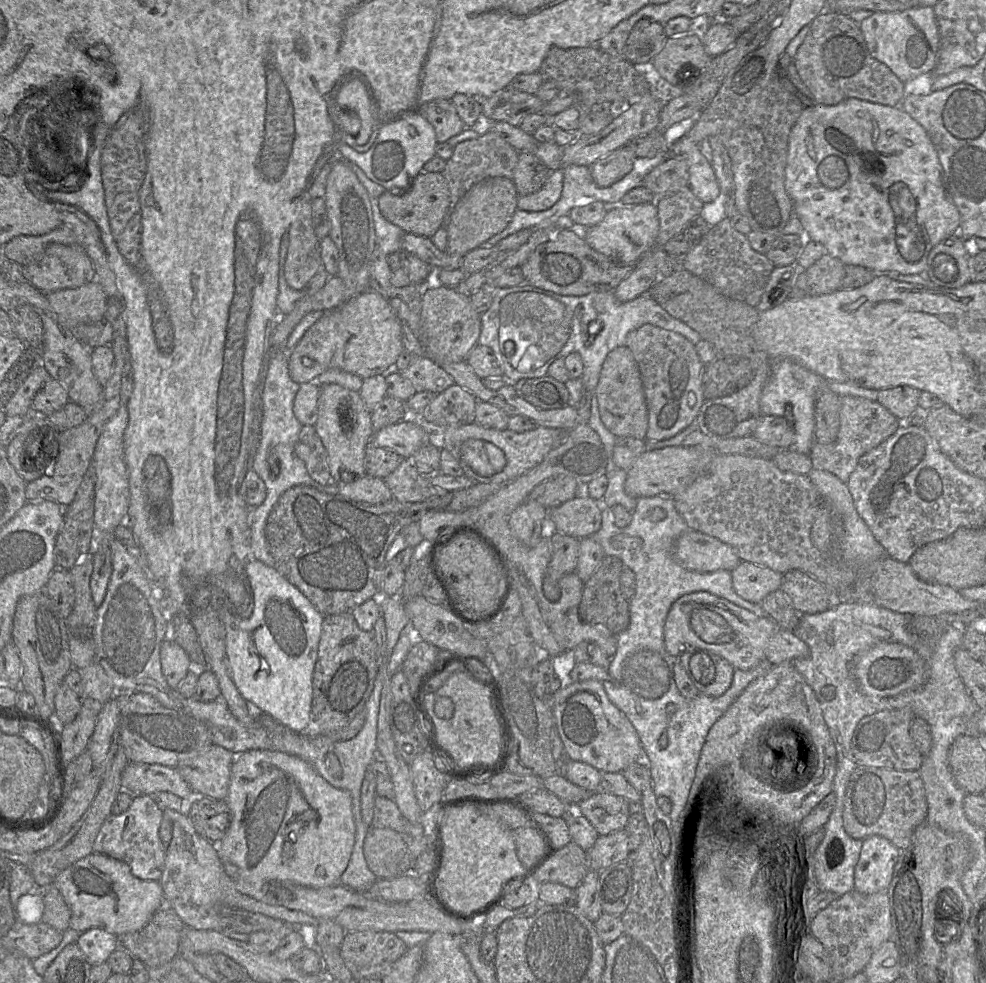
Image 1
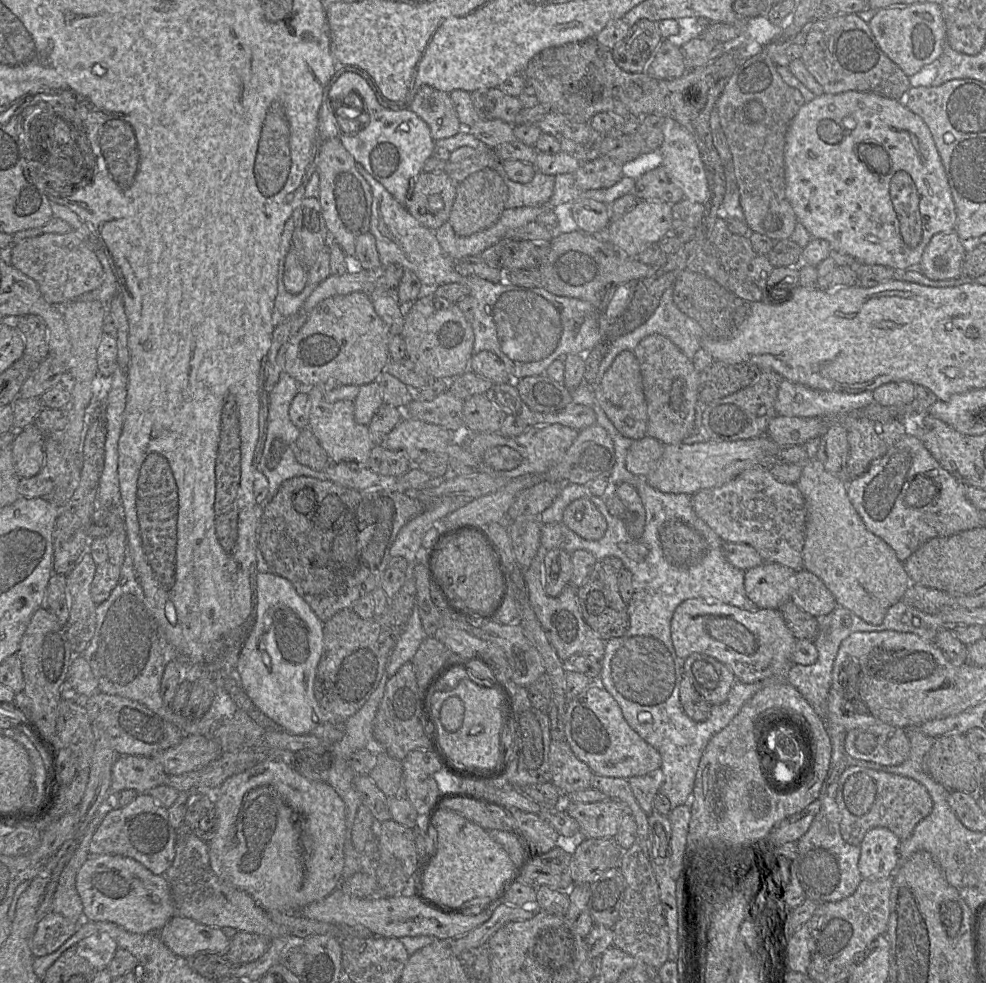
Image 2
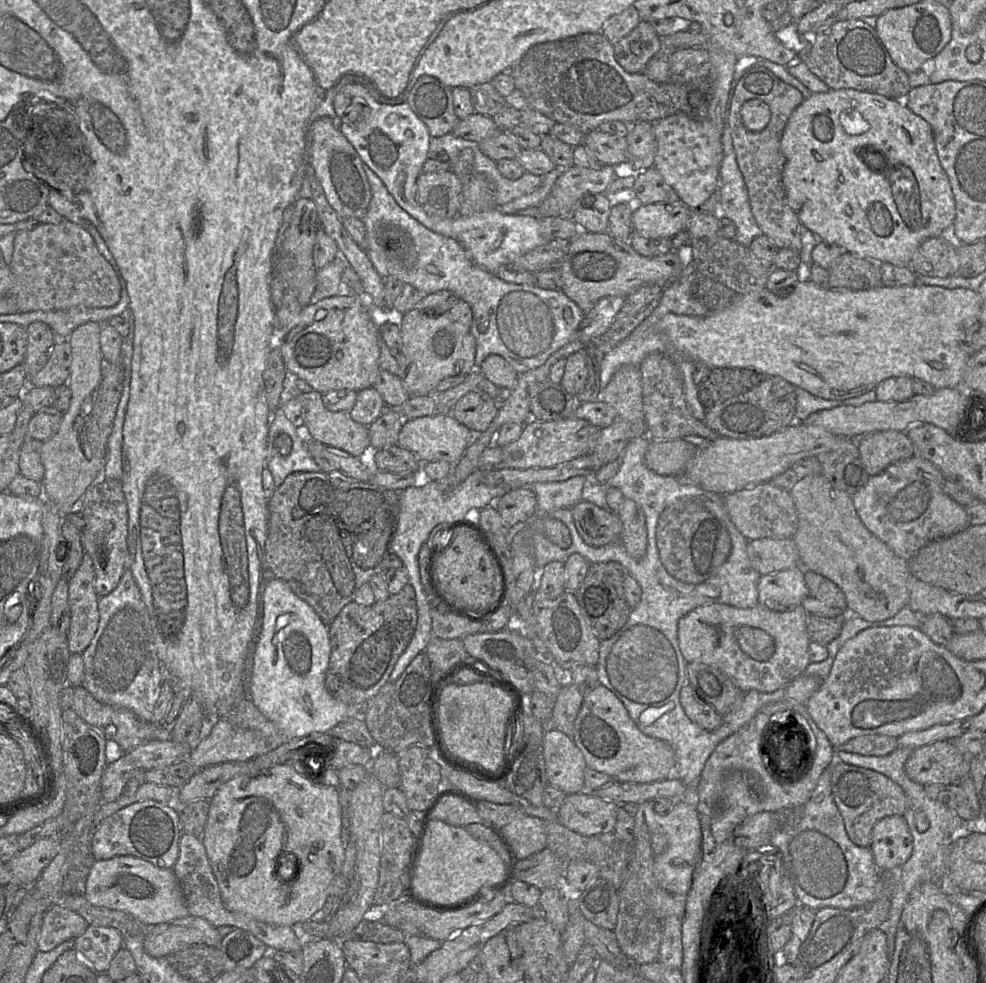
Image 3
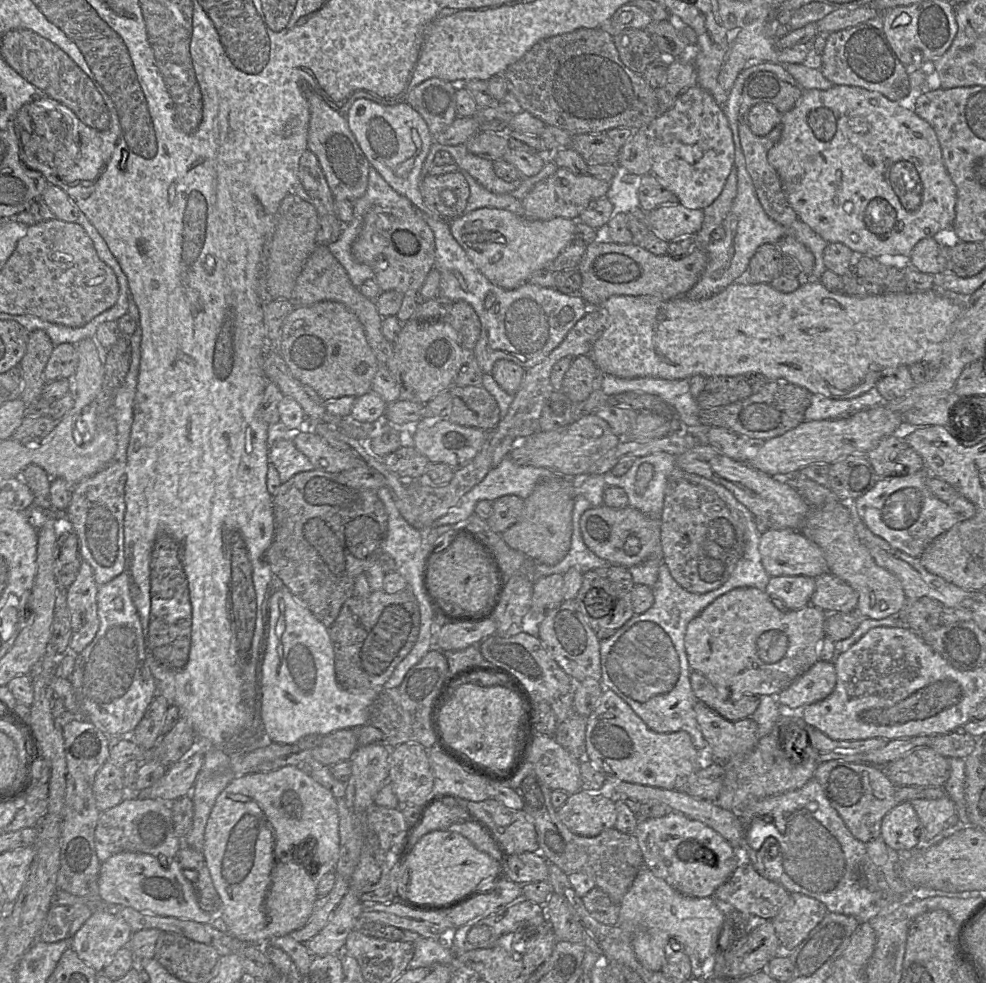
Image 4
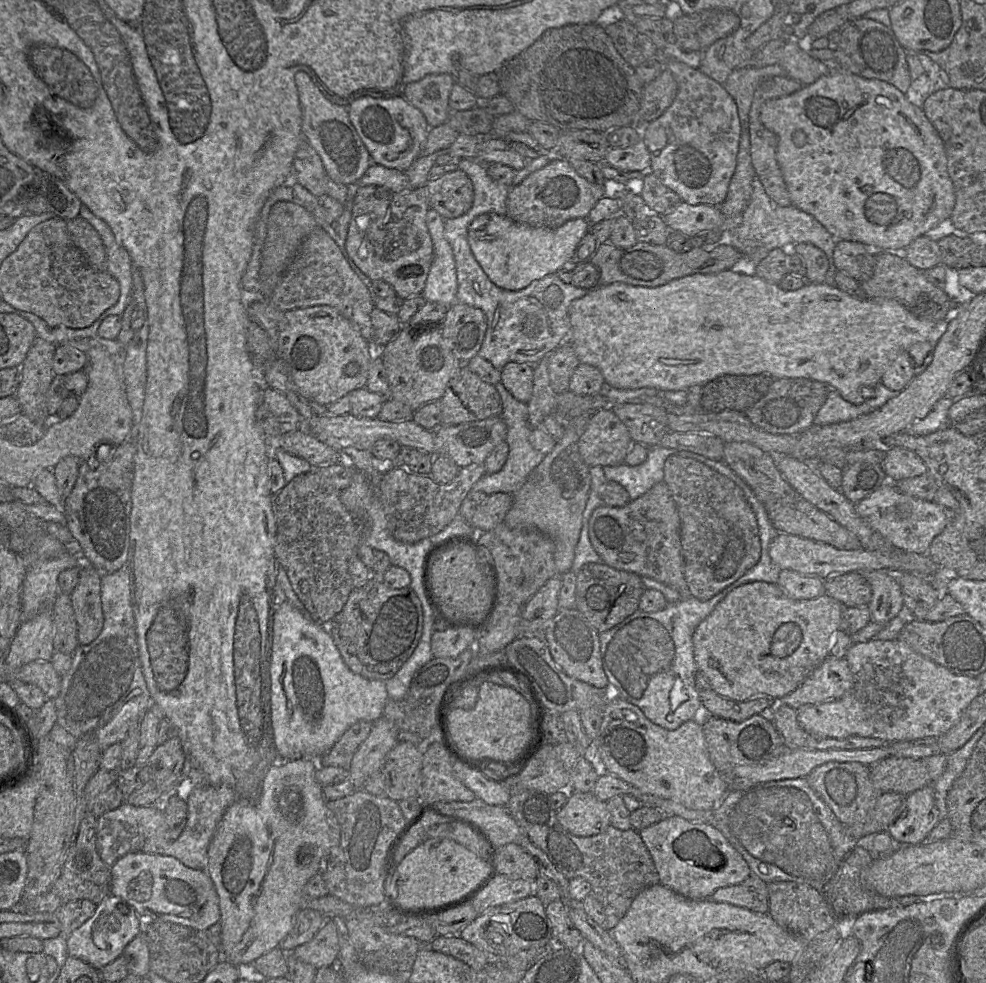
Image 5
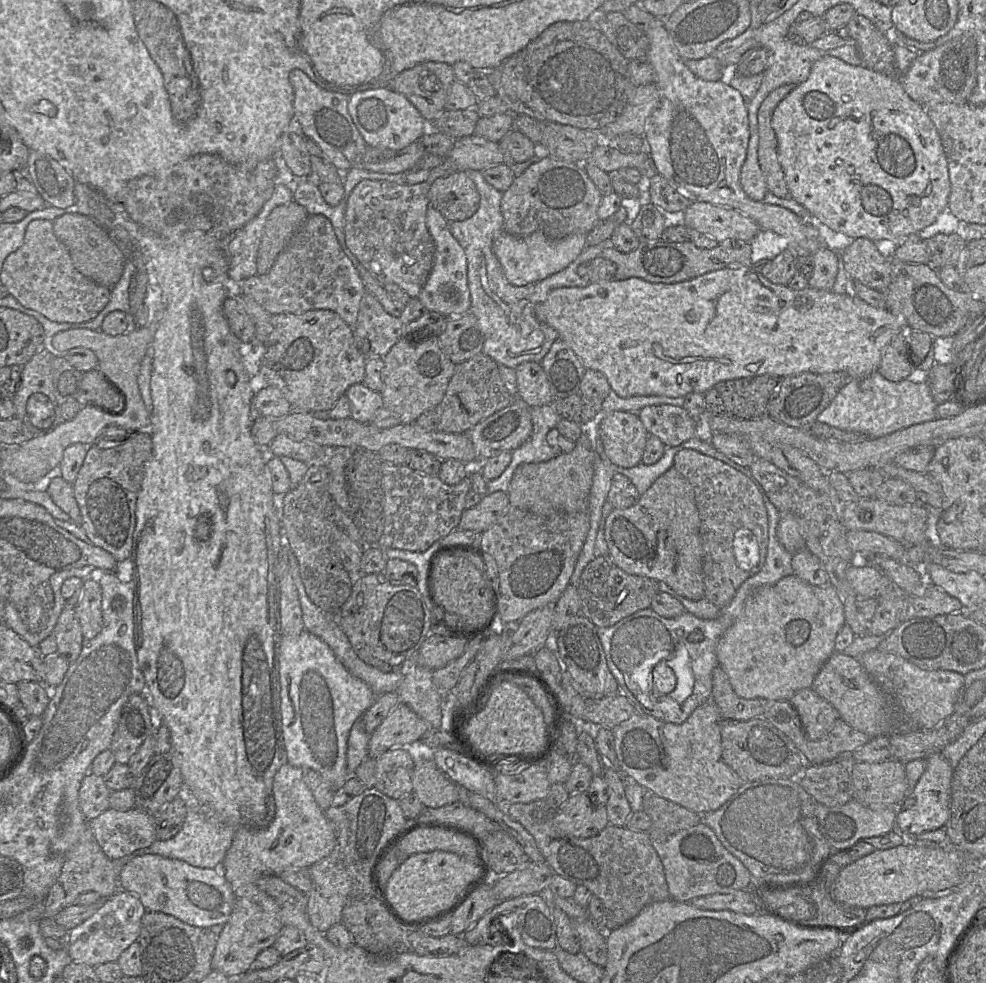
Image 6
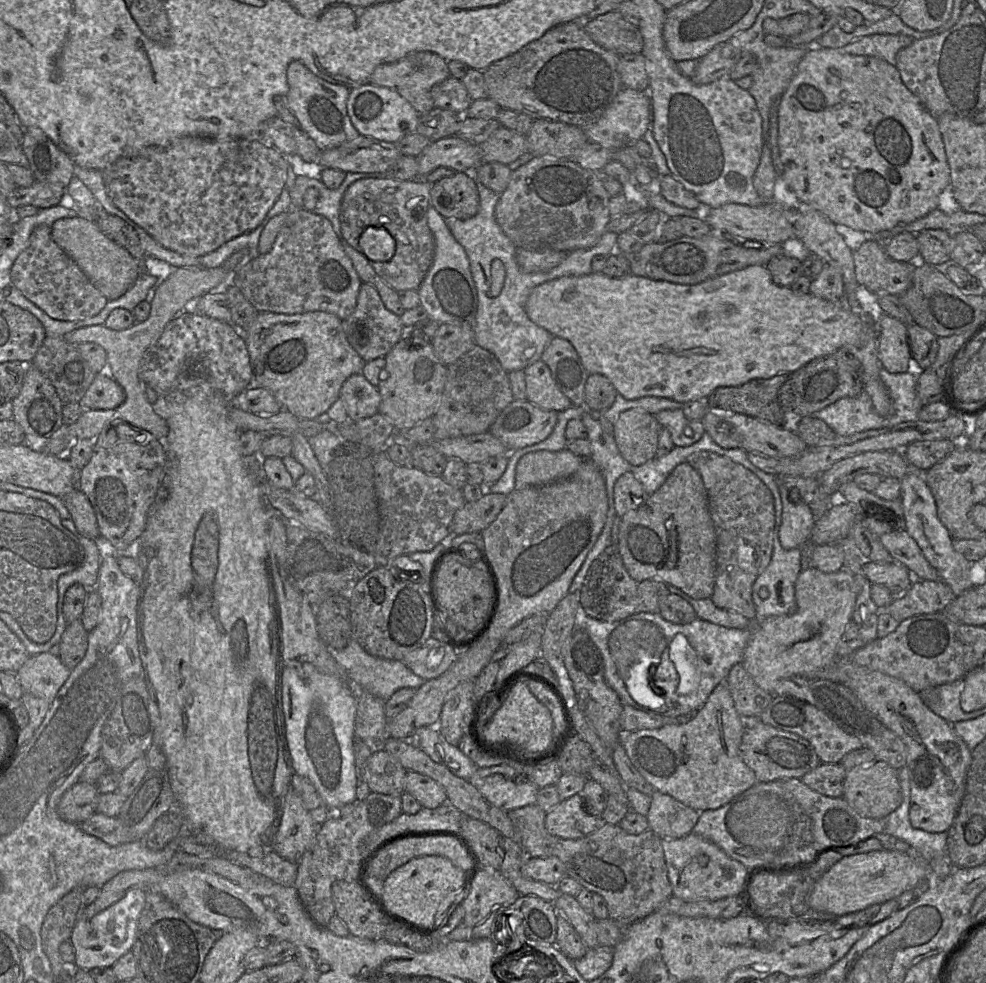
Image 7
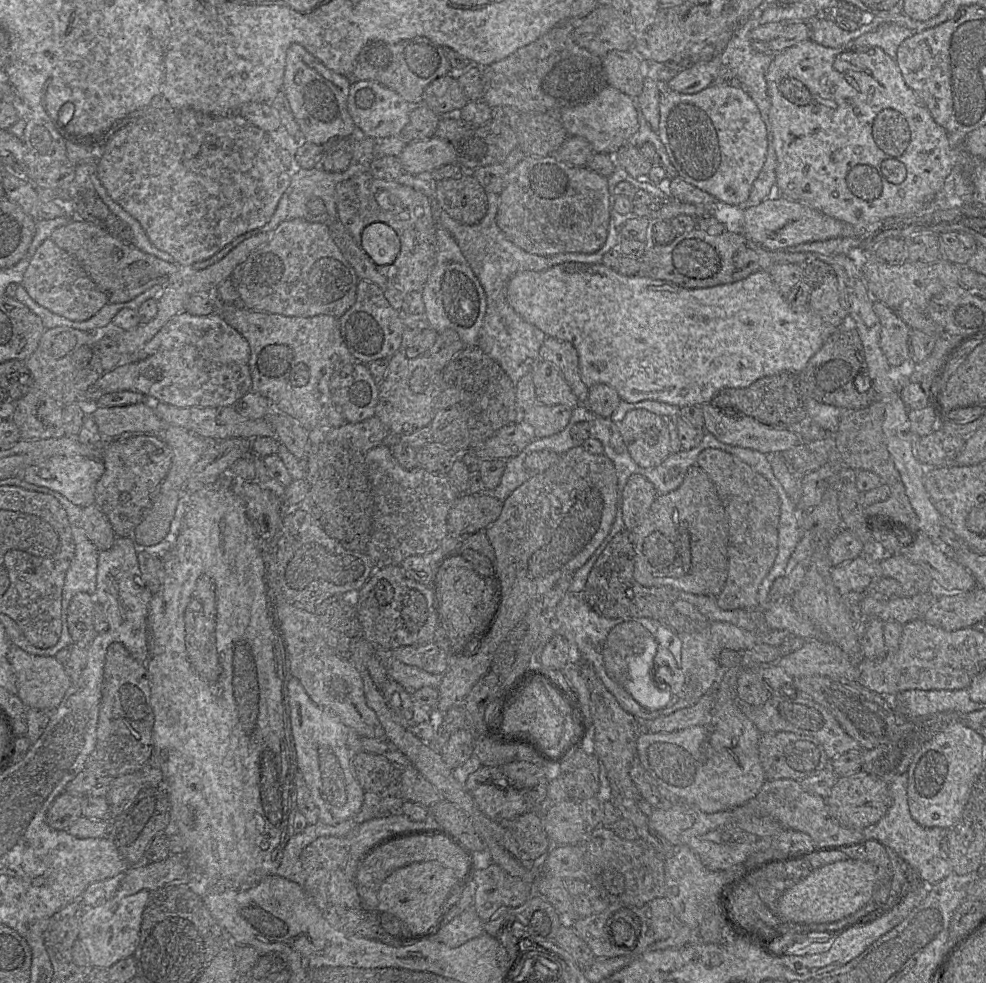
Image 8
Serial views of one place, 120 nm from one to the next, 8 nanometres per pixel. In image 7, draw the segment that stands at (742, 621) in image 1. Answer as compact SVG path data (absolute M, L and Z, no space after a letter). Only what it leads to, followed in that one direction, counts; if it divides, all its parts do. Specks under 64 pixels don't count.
M815 568L802 569L795 583L795 612L768 617L757 623L757 627L751 631L741 663L754 682L763 690L774 694L782 679L801 676L816 680L816 673L838 659L837 645L847 624L852 621L859 591L859 579L846 569L833 573Z

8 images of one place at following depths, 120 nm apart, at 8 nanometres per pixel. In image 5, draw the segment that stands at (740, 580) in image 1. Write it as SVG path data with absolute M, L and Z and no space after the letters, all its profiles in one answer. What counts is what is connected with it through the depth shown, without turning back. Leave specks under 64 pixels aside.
M782 570L778 584L794 600L810 600L824 594L824 581L818 576L805 575L793 570Z

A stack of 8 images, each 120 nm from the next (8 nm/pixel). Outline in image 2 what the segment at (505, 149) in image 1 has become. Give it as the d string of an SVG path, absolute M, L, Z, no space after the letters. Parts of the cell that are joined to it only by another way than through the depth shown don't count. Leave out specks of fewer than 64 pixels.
M462 146L451 152L444 171L455 186L458 186L468 176L477 171L484 168L496 169L496 165L500 161L494 148L479 151L470 146Z

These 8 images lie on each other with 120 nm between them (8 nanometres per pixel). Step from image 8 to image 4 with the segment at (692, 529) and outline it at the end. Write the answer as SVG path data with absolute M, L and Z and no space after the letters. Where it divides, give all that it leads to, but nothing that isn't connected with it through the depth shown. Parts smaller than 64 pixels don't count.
M603 504L589 508L581 515L580 529L586 546L598 557L612 564L630 568L648 560L650 557L661 557L662 563L664 563L661 548L661 519L654 520L631 506L614 509Z

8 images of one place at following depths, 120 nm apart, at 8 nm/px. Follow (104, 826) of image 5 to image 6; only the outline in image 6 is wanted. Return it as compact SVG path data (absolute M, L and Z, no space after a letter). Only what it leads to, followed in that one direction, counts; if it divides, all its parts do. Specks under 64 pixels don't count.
M109 808L93 820L88 821L89 828L92 830L98 845L110 860L117 860L139 849L147 848L157 840L155 815L139 808L127 811Z

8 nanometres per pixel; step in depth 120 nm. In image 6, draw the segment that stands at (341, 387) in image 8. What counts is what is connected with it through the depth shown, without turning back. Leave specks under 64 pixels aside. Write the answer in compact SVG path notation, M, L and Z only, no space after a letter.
M364 383L351 385L345 395L350 402L351 417L360 423L370 423L383 407L381 393L371 390Z

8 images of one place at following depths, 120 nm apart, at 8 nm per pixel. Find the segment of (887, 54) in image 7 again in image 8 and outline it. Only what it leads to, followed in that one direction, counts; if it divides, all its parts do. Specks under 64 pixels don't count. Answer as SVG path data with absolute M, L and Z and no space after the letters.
M883 24L853 40L853 43L859 46L880 47L896 60L900 44L915 33L914 30L897 24Z

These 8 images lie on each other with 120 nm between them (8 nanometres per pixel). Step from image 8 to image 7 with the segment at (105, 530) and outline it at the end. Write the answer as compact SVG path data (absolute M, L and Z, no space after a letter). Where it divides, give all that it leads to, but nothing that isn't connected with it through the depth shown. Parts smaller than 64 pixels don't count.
M74 488L61 497L68 509L71 520L77 530L85 537L98 540L100 531L95 511L88 497L78 488Z

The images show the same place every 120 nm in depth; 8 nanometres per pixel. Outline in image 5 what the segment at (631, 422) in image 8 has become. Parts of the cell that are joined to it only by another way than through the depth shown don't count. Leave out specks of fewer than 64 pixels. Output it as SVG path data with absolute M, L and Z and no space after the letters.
M600 410L591 415L579 439L579 452L589 467L619 466L633 443L627 427L613 410Z

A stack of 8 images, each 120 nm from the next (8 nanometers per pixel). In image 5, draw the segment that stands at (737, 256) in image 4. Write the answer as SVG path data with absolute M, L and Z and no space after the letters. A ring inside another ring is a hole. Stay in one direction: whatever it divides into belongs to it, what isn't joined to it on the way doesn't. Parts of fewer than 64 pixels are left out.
M778 63L774 65L765 66L765 67L745 66L745 67L734 70L729 75L726 82L723 84L724 88L730 94L730 96L734 99L737 105L738 115L739 115L740 124L741 124L741 135L743 133L742 128L746 128L747 123L749 121L749 113L751 110L753 96L758 84L764 78L772 77L772 76L787 77L787 74L786 74L786 71ZM758 177L753 181L753 192L748 206L734 225L722 232L725 232L725 241L722 243L730 244L742 254L742 258L731 269L746 275L753 275L749 270L775 248L789 249L800 243L809 243L822 250L831 262L837 241L844 241L836 240L810 214L793 205L781 207L776 204L767 195Z

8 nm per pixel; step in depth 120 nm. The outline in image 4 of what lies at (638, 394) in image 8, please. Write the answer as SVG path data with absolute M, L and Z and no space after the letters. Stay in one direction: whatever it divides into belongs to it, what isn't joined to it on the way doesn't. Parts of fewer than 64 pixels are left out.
M804 277L800 287L790 293L776 290L769 283L738 282L730 284L722 292L703 300L693 300L685 296L669 300L660 300L653 296L612 296L602 302L599 307L606 311L606 325L601 336L594 343L589 356L596 366L604 373L619 378L654 377L668 380L689 379L694 375L706 378L713 376L737 376L744 373L761 373L769 380L786 379L788 382L806 388L812 394L821 394L831 399L851 399L858 397L874 386L877 382L892 374L901 365L910 366L916 362L924 362L939 367L942 359L944 343L948 338L951 325L960 315L962 306L951 299L942 296L937 289L927 291L907 291L870 296L850 296L844 293L834 293L828 290L820 281Z

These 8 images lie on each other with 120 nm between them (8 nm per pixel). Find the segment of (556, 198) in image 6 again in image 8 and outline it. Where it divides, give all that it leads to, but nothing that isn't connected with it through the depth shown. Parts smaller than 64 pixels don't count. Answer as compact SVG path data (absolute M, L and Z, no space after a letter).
M553 155L527 156L508 171L499 195L496 223L510 241L531 254L593 254L602 248L608 236L608 179L586 166L567 164Z

